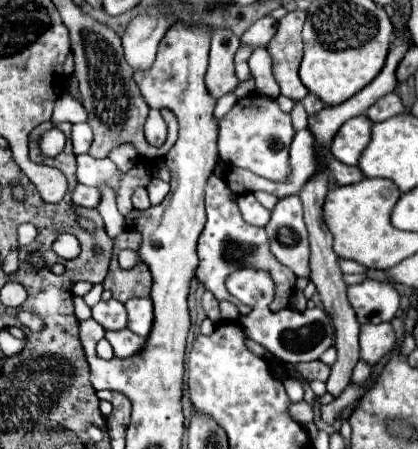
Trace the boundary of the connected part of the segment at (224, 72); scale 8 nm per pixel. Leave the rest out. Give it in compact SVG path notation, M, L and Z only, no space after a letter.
M220 26L212 30L212 48L210 48L210 66L206 72L206 86L214 98L220 98L238 86L234 74L234 54L240 46L240 38Z

